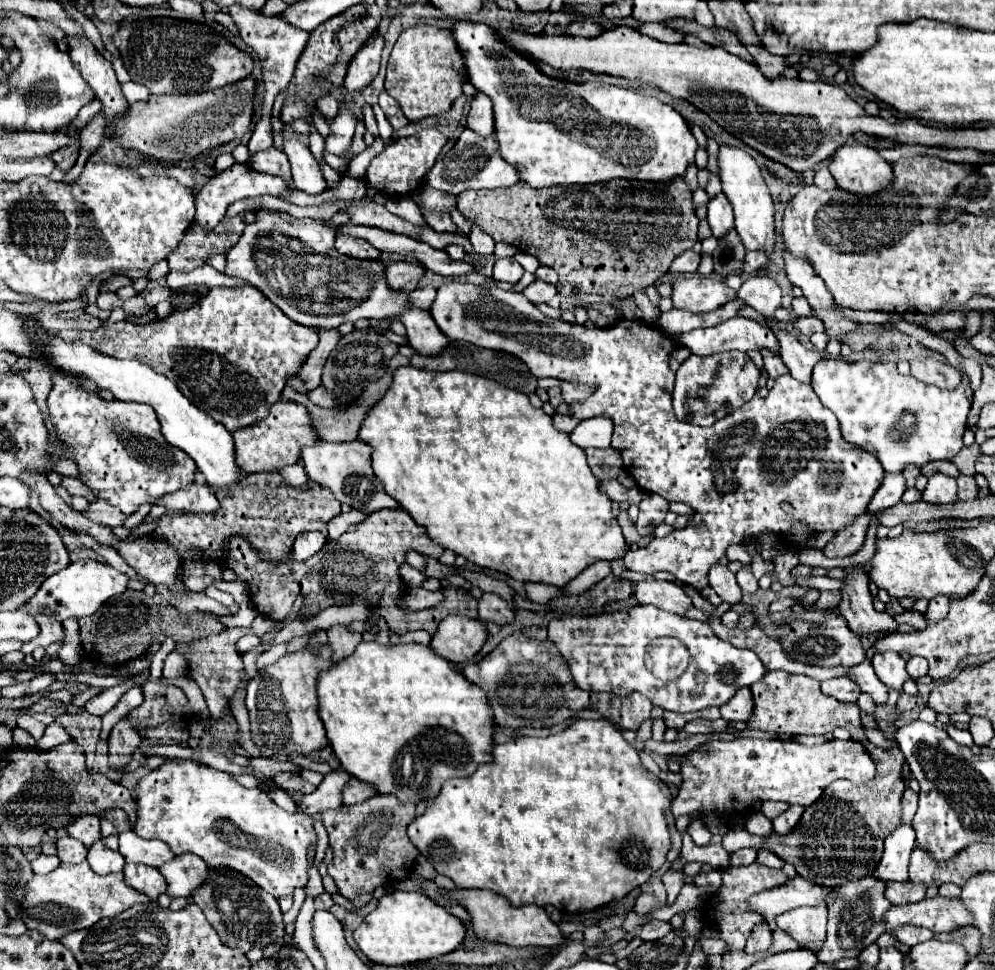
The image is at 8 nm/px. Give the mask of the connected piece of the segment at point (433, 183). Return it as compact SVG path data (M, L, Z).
M465 128L457 140L457 144L447 152L443 158L445 166L435 164L427 176L425 184L431 188L437 188L441 192L451 192L451 194L461 194L463 190L481 190L481 188L503 188L503 186L515 186L519 182L519 168L515 164L505 162L499 156L499 142L495 132L487 138L479 138L477 132L471 128Z

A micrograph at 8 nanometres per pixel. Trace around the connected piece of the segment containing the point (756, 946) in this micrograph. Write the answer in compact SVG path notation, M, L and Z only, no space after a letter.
M761 924L761 926L755 926L755 930L751 932L749 940L747 940L747 946L745 946L745 952L753 954L753 952L761 952L761 950L767 950L771 946L771 930L769 930L769 924Z

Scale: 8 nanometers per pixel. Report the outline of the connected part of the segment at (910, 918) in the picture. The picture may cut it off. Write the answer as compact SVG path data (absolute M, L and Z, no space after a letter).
M935 896L935 898L923 898L915 904L893 906L887 912L887 932L903 924L923 926L933 932L953 932L965 926L975 928L975 918L961 898Z

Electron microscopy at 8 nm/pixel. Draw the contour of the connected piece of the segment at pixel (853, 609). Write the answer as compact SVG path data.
M859 564L847 566L845 572L847 576L843 578L841 588L843 600L839 604L839 612L847 620L849 628L857 634L865 632L887 634L897 630L897 622L891 616L881 614L873 608L873 596L869 594L867 572Z

